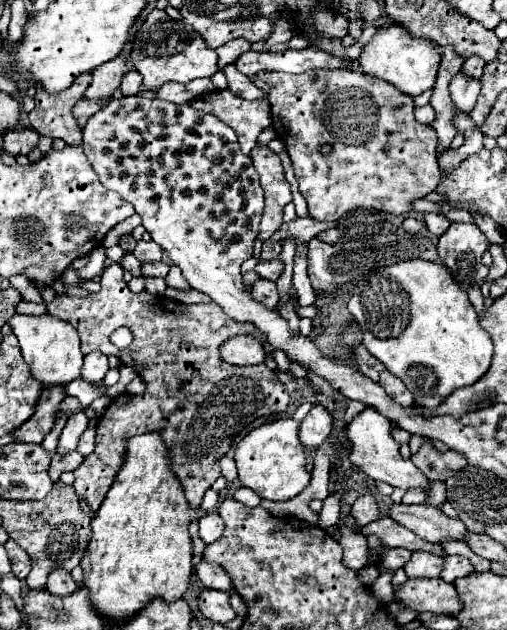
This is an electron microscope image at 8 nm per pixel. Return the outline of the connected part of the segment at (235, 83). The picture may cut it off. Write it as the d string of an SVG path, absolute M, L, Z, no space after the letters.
M234 64L226 66L226 68L224 68L224 74L226 74L226 78L228 78L228 88L230 88L236 96L240 96L240 98L244 98L244 100L258 100L258 98L264 98L264 96L266 96L248 76L242 76L242 72L238 72L238 70L234 68Z

